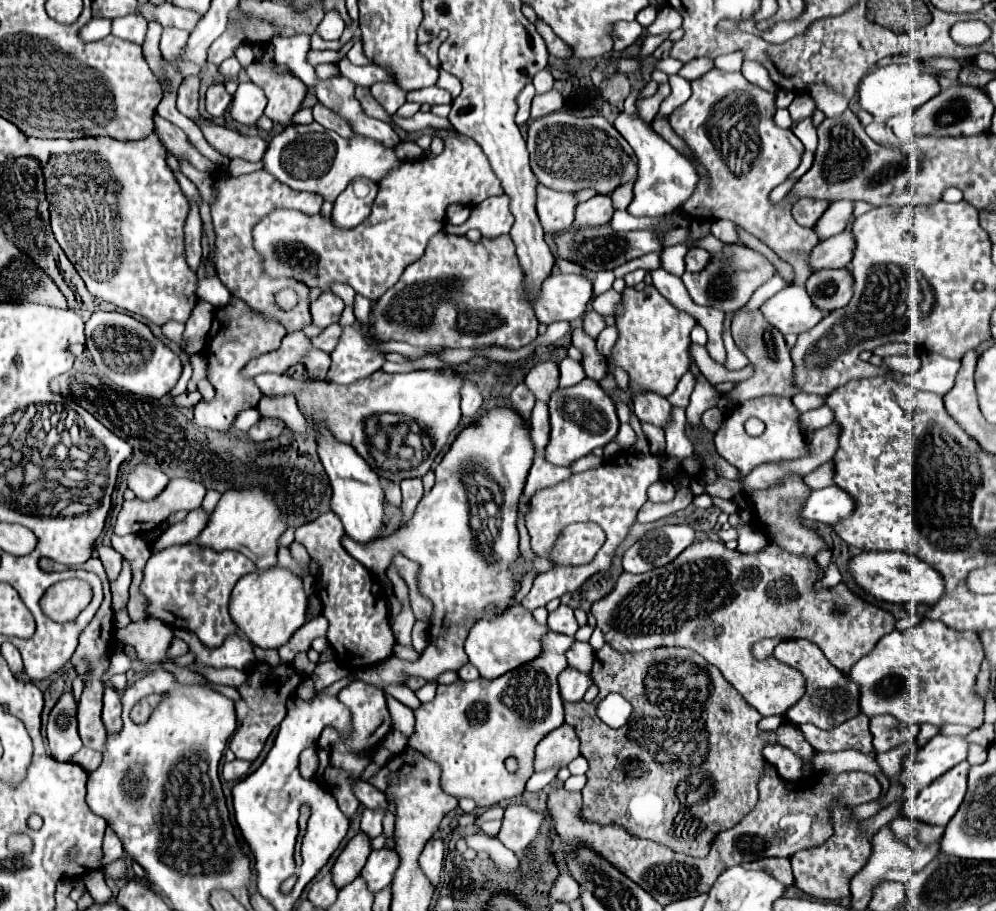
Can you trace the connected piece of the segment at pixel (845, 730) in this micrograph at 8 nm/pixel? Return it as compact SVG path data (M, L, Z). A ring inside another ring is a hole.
M858 714L852 720L846 720L840 726L834 726L832 730L820 730L812 724L799 726L810 746L824 752L840 752L840 750L860 750L860 752L872 752L872 734L868 728L868 718L864 714Z

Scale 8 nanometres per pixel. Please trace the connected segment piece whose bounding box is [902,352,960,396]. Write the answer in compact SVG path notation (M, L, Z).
M922 352L920 360L922 368L912 376L904 376L902 382L918 390L930 390L938 396L944 396L954 386L960 362L950 360L938 352Z

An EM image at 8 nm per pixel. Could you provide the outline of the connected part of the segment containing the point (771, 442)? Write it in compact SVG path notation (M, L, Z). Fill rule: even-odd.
M760 396L754 400L742 402L742 406L738 406L734 414L724 418L720 430L714 434L716 450L724 460L728 460L732 466L736 466L742 472L742 478L758 464L800 458L806 454L806 442L804 442L802 432L796 426L798 416L800 412L792 406L792 400L784 396ZM750 416L756 416L766 424L764 434L758 438L748 436L744 430L744 420L748 420Z

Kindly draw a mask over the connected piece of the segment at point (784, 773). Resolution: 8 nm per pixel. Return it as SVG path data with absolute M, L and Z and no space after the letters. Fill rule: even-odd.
M764 750L764 758L776 766L778 774L786 780L798 780L802 770L802 760L790 750Z

